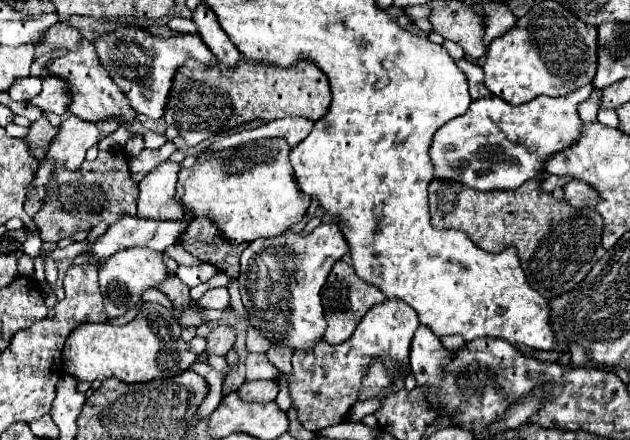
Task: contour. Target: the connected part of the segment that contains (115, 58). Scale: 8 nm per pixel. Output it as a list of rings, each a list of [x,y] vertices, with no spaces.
[[[118,27],[114,31],[102,33],[94,37],[94,47],[102,67],[108,71],[112,81],[120,87],[120,91],[128,97],[130,107],[136,113],[144,113],[150,119],[160,119],[164,115],[164,105],[170,93],[170,83],[174,79],[174,71],[182,67],[188,57],[198,59],[202,65],[214,65],[218,59],[210,53],[206,43],[202,43],[198,33],[180,33],[162,39],[158,35],[148,33],[140,27]]]

